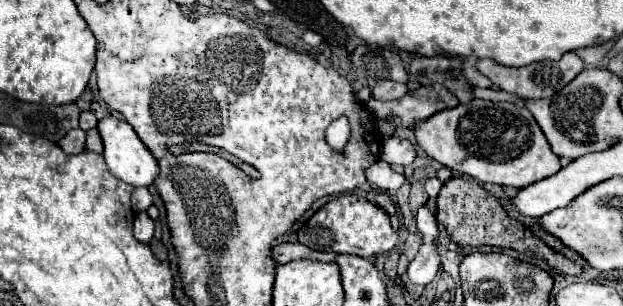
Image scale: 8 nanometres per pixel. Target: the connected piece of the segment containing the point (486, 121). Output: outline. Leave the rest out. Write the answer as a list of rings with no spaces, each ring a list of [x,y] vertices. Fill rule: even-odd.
[[[476,98],[470,104],[438,112],[426,122],[416,124],[416,140],[418,146],[442,166],[498,186],[524,188],[556,174],[562,168],[560,158],[550,150],[550,144],[534,116],[512,102]]]

